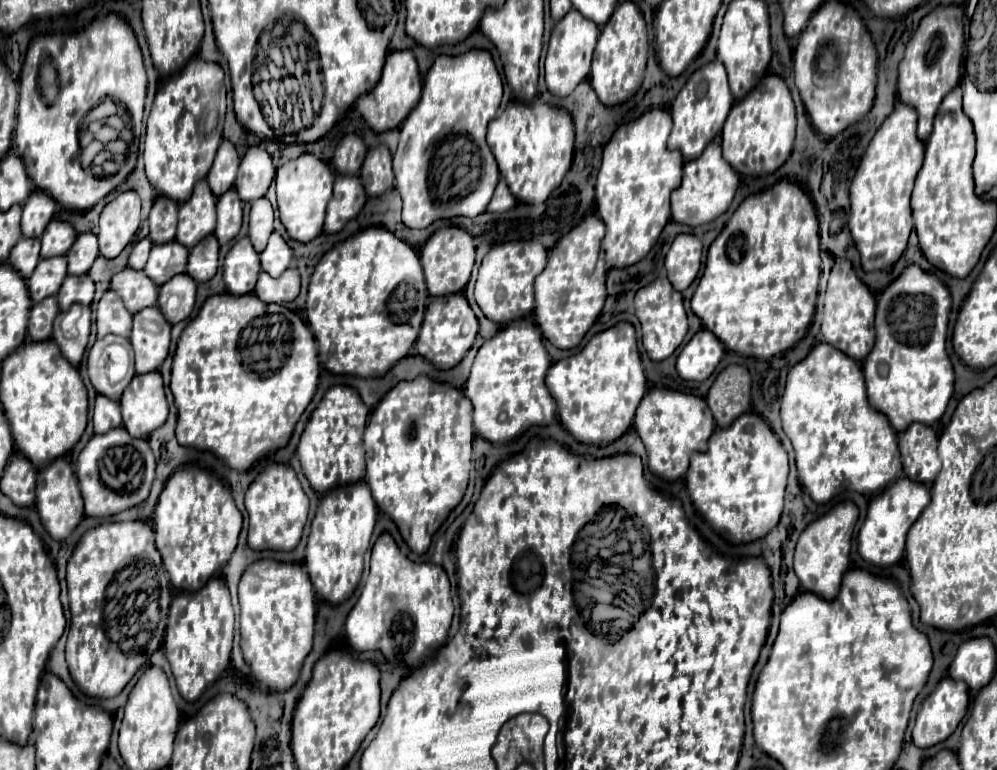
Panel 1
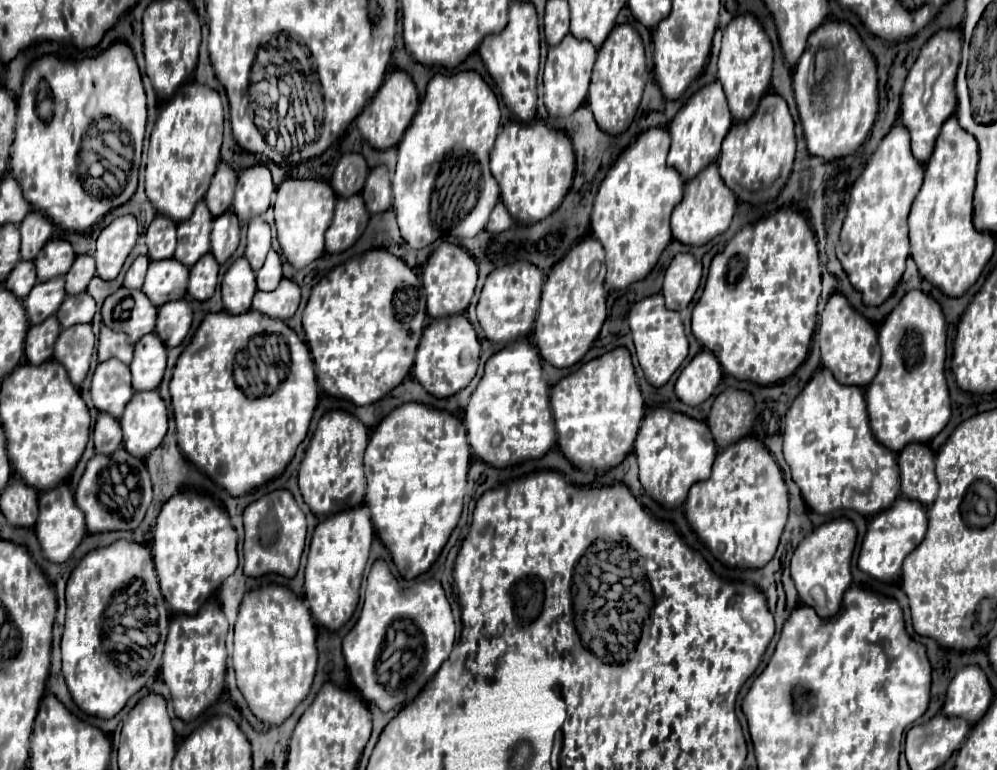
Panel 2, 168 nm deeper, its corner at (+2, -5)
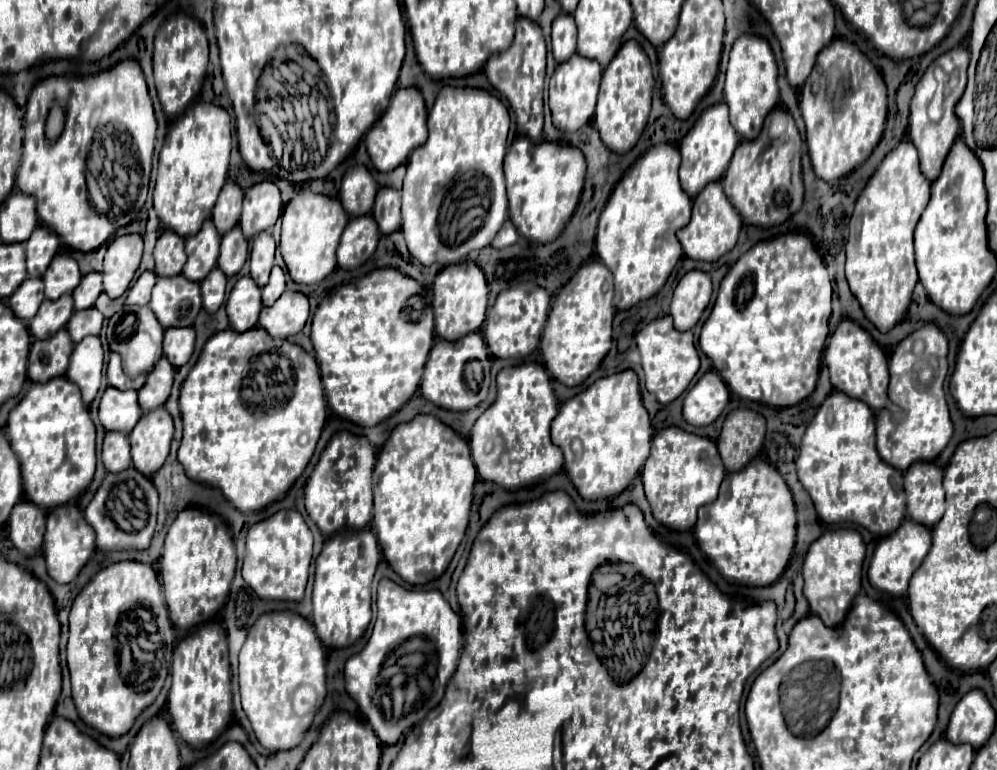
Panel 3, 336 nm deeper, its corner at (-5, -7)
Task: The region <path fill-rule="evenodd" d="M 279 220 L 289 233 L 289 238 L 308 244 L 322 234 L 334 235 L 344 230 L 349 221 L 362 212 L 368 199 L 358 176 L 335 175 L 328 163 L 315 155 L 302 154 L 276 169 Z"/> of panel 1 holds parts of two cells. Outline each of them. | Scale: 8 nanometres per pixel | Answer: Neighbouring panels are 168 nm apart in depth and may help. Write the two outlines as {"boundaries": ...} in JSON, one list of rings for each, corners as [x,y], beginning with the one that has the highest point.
{"boundaries":[[[[302,154],[276,169],[276,185],[279,220],[289,233],[289,238],[308,244],[320,236],[326,220],[328,202],[333,197],[335,173],[328,163],[315,155]]],[[[336,175],[333,197],[328,202],[323,232],[334,235],[344,230],[349,221],[362,212],[368,199],[358,176]]]]}

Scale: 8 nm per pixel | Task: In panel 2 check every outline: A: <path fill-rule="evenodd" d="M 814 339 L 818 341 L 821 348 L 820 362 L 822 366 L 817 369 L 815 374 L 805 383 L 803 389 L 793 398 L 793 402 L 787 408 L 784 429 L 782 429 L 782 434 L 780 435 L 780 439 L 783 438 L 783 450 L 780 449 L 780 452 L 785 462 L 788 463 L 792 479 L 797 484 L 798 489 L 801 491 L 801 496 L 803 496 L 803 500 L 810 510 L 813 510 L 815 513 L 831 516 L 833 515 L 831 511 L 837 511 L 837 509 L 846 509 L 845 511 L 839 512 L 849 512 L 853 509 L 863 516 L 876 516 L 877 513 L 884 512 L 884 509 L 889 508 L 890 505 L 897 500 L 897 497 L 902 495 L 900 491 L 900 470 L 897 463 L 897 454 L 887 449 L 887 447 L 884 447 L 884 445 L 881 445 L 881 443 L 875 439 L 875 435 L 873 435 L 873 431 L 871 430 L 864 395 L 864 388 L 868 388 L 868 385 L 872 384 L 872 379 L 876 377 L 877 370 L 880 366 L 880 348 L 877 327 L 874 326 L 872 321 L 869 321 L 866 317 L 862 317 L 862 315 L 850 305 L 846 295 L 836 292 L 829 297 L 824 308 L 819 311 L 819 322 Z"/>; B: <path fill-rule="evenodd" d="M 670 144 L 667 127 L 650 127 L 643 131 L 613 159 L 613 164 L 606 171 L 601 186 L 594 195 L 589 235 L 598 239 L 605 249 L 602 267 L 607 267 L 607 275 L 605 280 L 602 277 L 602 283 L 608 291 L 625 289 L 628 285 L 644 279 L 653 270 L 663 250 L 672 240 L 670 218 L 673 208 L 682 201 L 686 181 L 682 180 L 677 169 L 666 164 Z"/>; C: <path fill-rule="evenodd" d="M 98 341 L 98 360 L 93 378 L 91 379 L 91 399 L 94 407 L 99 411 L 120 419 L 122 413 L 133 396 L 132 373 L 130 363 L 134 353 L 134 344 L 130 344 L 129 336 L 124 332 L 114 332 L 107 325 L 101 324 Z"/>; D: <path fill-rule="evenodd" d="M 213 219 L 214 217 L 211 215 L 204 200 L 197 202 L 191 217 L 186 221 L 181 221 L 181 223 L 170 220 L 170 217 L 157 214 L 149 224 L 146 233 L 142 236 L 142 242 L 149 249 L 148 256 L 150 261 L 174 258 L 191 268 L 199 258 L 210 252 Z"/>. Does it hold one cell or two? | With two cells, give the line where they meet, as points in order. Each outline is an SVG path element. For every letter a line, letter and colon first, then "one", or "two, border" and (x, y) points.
A: two, border (821, 366), (824, 366), (839, 383), (863, 388)
B: one
C: two, border (100, 362), (110, 356), (115, 356), (129, 366)
D: two, border (178, 223), (175, 227), (176, 243), (174, 257)

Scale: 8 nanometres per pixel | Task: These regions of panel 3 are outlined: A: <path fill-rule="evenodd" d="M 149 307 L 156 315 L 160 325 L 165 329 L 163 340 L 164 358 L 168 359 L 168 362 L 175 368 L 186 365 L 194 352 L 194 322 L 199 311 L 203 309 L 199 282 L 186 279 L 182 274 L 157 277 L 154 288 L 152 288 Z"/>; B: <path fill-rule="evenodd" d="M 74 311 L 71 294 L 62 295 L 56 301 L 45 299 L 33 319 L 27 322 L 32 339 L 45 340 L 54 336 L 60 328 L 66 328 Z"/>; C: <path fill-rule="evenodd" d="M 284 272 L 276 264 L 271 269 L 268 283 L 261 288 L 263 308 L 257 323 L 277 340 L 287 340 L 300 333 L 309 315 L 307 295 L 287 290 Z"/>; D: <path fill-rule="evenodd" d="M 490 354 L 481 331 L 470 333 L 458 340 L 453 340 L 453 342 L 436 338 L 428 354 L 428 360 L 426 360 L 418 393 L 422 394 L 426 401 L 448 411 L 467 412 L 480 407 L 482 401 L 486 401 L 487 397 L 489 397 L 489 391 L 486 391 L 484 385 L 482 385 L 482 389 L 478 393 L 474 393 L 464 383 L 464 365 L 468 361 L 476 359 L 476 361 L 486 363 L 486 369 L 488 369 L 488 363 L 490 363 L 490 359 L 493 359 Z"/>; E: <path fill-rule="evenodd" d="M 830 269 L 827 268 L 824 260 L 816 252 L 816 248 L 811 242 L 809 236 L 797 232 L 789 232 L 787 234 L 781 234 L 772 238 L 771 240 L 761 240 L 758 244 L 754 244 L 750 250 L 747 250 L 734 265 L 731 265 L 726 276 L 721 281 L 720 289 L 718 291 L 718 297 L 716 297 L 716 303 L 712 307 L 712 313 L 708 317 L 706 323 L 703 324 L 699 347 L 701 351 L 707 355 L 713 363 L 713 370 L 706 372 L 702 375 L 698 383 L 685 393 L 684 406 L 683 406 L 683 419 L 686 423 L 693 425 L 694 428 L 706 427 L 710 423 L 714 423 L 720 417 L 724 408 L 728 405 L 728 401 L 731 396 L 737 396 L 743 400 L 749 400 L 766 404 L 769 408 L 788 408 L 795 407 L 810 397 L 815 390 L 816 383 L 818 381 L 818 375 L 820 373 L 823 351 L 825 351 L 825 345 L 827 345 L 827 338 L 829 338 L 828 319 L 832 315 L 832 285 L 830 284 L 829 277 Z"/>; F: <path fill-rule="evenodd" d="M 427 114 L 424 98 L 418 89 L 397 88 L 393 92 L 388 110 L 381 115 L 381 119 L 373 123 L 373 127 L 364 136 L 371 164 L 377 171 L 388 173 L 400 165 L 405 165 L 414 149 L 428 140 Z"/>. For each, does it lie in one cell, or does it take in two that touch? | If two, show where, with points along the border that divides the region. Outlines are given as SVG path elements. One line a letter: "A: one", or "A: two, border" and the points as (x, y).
A: two, border (192, 327), (169, 327), (165, 330)
B: one
C: two, border (285, 288), (274, 302), (269, 306), (263, 306)
D: one
E: two, border (713, 370), (723, 382), (732, 394)
F: one

